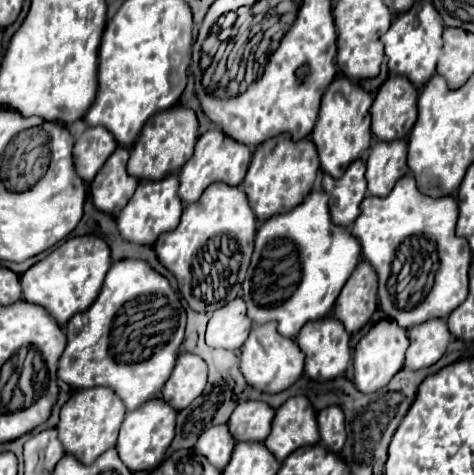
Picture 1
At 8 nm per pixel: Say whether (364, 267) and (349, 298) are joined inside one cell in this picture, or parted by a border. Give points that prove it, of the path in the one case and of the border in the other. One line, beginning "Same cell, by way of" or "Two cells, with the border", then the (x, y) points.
Same cell, by way of (355, 283)

